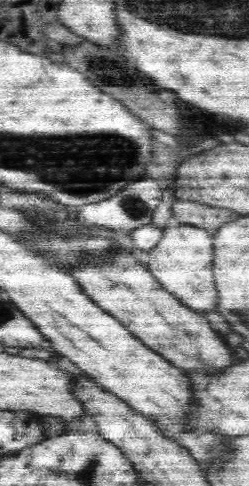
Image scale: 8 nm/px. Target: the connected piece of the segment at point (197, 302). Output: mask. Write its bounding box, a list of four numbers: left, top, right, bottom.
[143,220,215,311]

